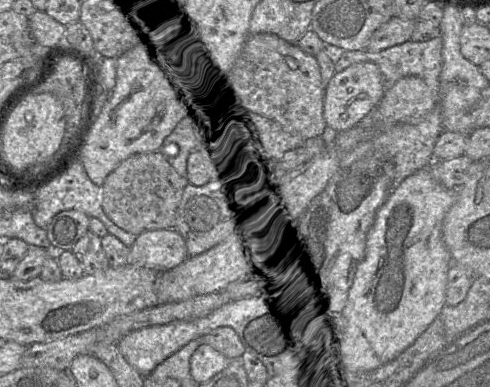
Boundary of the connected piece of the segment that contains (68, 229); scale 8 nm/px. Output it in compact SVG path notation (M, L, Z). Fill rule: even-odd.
M70 209L56 214L45 228L52 246L71 250L89 230L90 217L82 211Z

